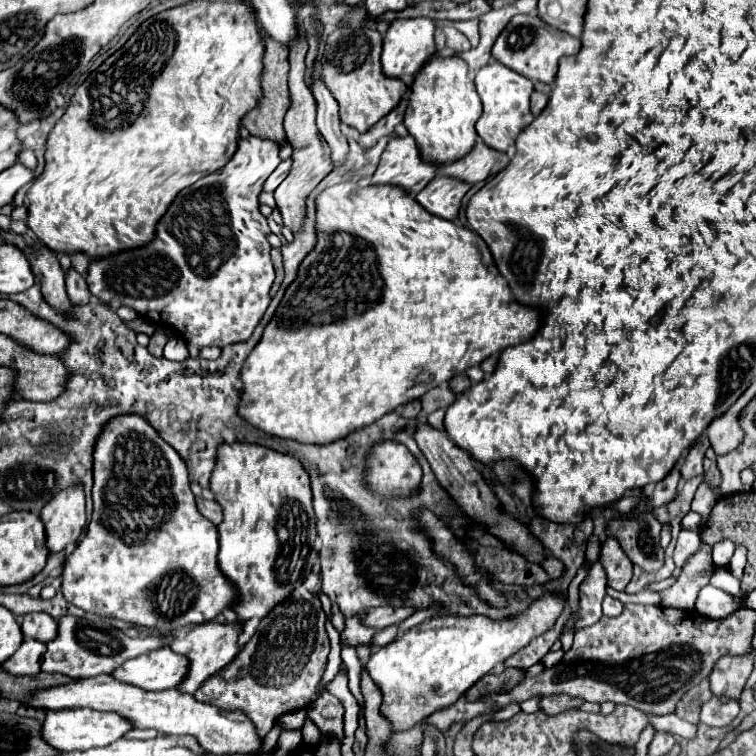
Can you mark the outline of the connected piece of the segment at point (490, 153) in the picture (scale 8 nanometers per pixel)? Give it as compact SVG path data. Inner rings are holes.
M479 140L473 146L473 150L465 154L465 158L459 158L457 162L443 166L443 172L467 184L477 184L503 170L507 164L509 164L509 156L505 152L493 150Z

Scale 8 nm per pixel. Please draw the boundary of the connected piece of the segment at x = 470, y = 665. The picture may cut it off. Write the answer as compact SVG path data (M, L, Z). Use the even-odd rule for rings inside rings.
M545 594L537 602L533 602L517 618L497 622L497 620L491 620L491 618L485 618L485 616L469 616L469 618L461 618L461 616L441 616L439 618L439 616L435 616L435 618L411 628L409 632L397 636L391 644L373 652L369 662L365 664L367 674L377 684L377 688L381 690L381 696L383 696L381 716L391 722L393 730L409 730L409 728L421 724L423 720L427 720L433 712L437 712L445 706L451 706L479 678L489 674L493 666L505 662L509 656L513 656L517 650L527 646L539 634L551 630L557 616L563 610L563 606L565 606L565 596L563 594Z

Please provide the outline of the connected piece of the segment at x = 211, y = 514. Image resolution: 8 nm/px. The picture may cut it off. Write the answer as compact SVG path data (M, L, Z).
M197 498L197 508L199 508L199 512L207 518L207 520L211 520L213 524L219 524L221 522L221 506L213 500L213 498Z

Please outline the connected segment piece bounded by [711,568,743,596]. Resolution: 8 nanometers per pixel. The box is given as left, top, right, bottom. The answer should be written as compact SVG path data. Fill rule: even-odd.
M719 568L713 576L711 576L711 584L717 586L717 588L723 588L731 594L737 594L737 596L743 596L741 590L739 590L739 580L731 576L731 572L727 568Z

